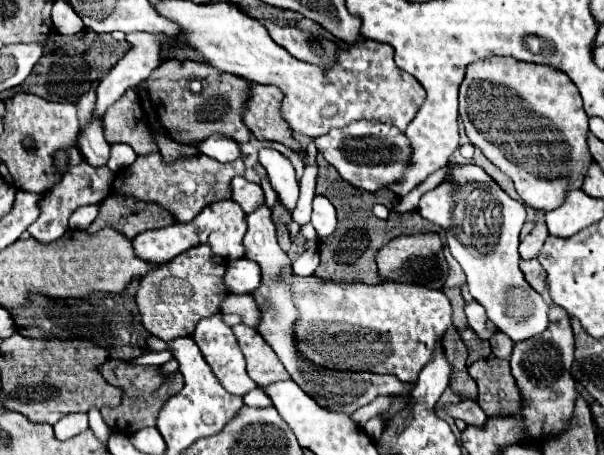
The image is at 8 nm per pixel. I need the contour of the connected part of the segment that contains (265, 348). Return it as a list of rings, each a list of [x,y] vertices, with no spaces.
[[[236,324],[232,330],[246,358],[246,372],[256,384],[268,386],[276,380],[290,378],[274,350],[264,342],[264,338],[254,328],[248,328],[246,324]]]

